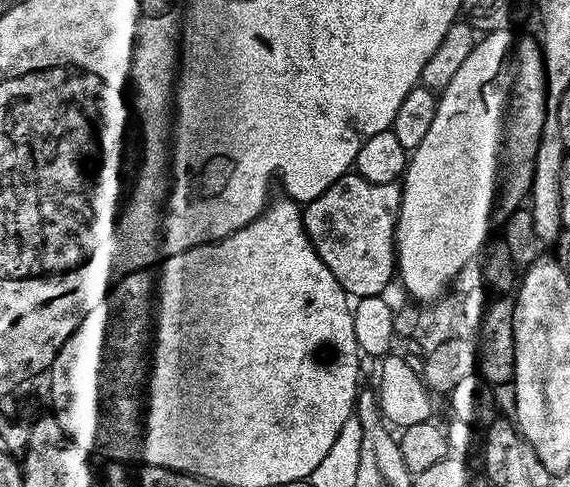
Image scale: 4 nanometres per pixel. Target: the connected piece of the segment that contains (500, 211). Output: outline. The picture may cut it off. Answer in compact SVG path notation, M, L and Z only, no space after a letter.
M512 30L491 31L482 34L477 40L475 49L471 49L471 57L463 61L463 66L456 71L451 85L447 85L445 91L440 92L437 108L435 109L435 121L431 121L431 129L419 145L412 148L409 156L409 163L405 166L403 182L401 188L401 212L397 218L397 270L399 283L405 286L405 291L413 300L421 305L436 304L441 294L453 283L453 278L468 265L476 260L484 252L490 242L489 234L493 231L493 226L504 224L506 219L526 202L530 194L530 187L533 179L533 162L536 157L536 149L540 141L540 133L543 129L545 113L545 69L542 59L540 42L536 38L521 39L517 43L517 48L513 51Z

